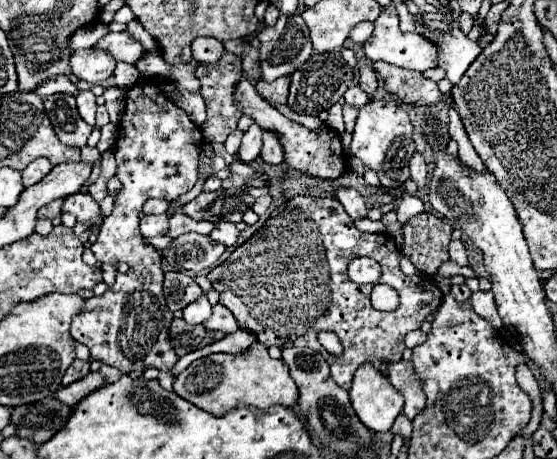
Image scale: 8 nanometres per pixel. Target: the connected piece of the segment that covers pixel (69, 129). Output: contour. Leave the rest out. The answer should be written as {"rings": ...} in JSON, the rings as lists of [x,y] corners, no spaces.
{"rings":[[[66,100],[58,108],[54,108],[56,114],[52,116],[52,126],[62,144],[82,148],[92,132],[92,126],[88,126],[80,118],[74,104],[76,104],[76,100]]]}

